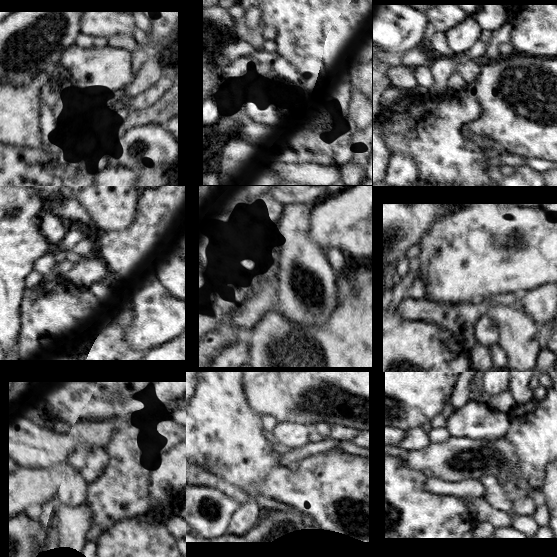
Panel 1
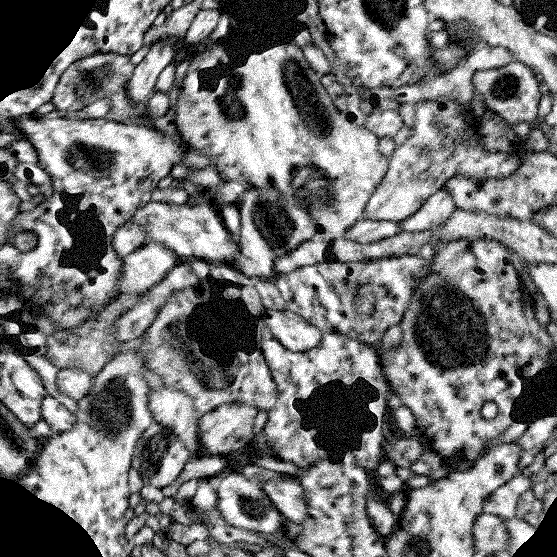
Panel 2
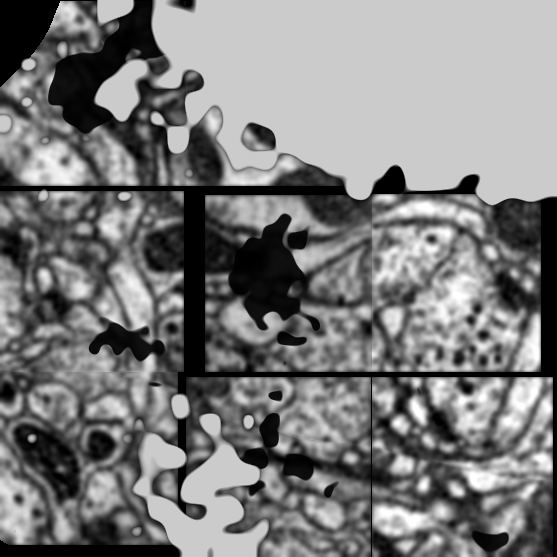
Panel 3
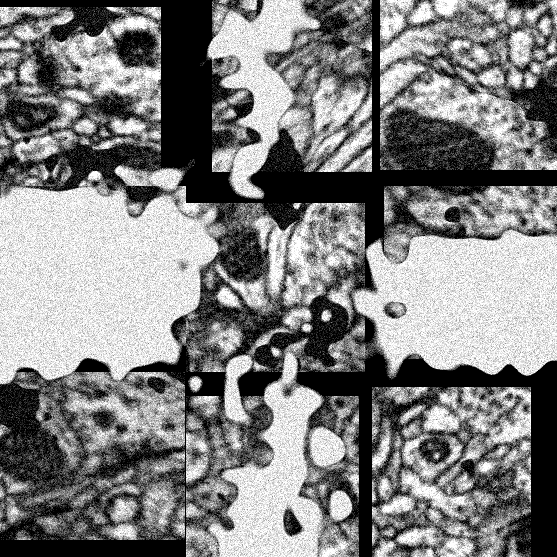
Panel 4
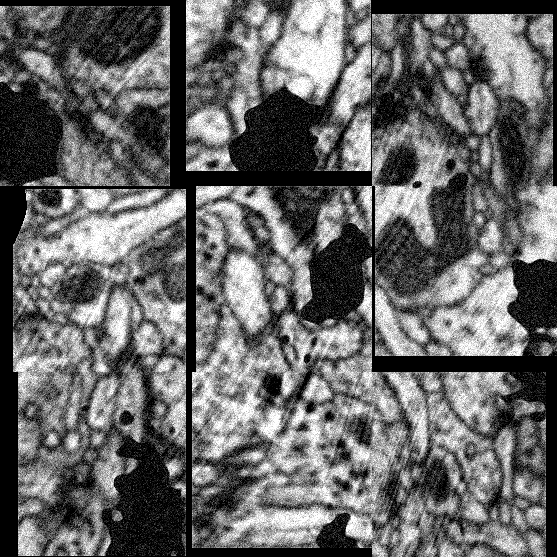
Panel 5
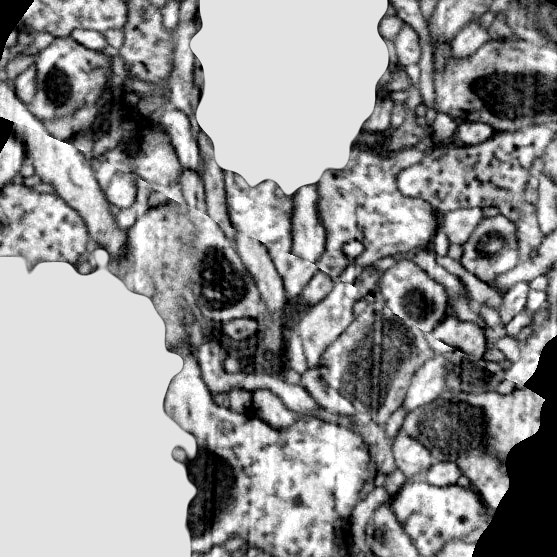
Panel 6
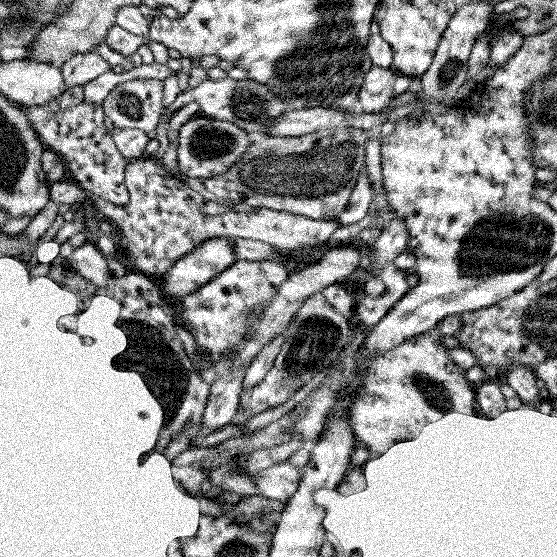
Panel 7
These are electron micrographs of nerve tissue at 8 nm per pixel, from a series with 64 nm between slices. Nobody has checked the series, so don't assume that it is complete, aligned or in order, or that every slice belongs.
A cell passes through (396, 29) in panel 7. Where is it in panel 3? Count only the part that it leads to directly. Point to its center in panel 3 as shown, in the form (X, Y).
(54, 403)

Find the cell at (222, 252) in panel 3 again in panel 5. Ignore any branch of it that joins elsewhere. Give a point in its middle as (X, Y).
(294, 194)

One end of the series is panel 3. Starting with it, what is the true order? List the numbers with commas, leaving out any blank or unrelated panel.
3, 5, 1, 2, 4, 6, 7

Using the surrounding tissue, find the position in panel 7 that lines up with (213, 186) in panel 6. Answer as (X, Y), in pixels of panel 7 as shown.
(238, 364)

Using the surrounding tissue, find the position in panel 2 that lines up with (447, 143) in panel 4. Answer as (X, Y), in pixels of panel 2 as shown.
(459, 319)

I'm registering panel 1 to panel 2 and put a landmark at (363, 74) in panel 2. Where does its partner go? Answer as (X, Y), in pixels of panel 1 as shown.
(332, 456)

